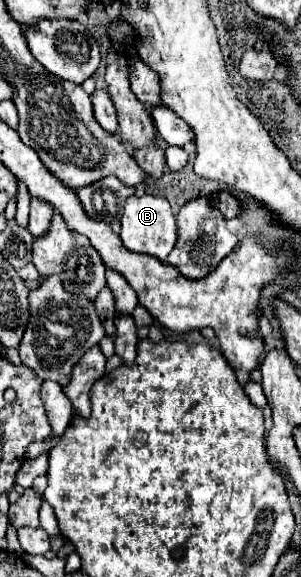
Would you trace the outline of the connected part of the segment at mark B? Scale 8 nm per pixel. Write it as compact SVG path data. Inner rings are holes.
M149 194L127 198L127 204L125 204L123 216L121 216L121 234L119 234L121 242L127 250L139 252L139 254L149 254L163 262L175 246L175 238L177 238L175 230L177 230L175 216L165 198L149 196Z

